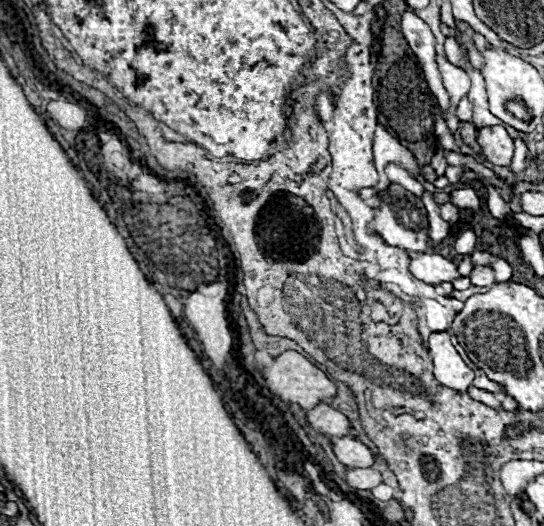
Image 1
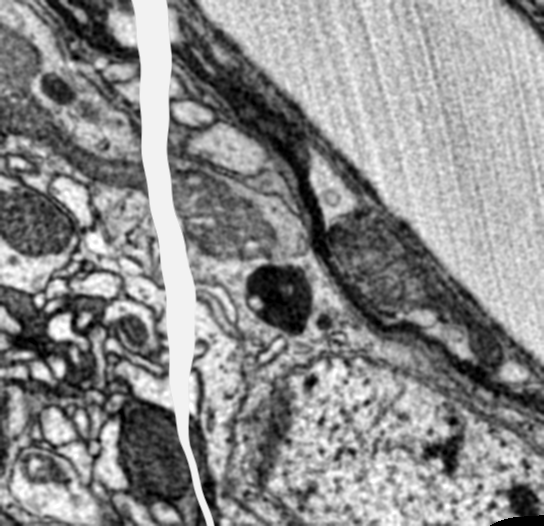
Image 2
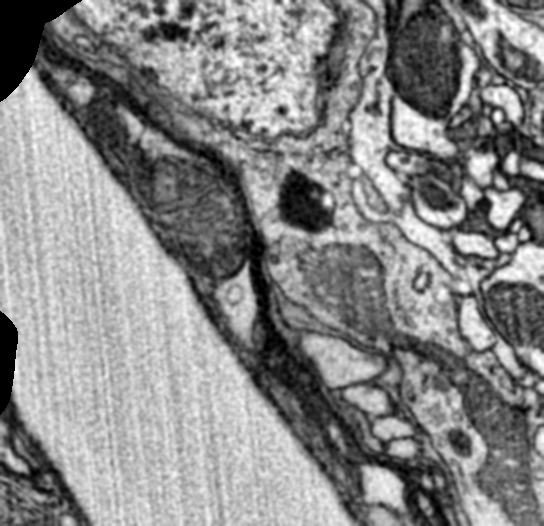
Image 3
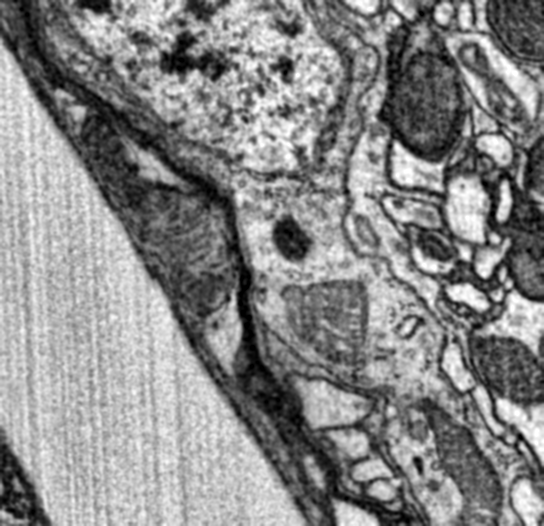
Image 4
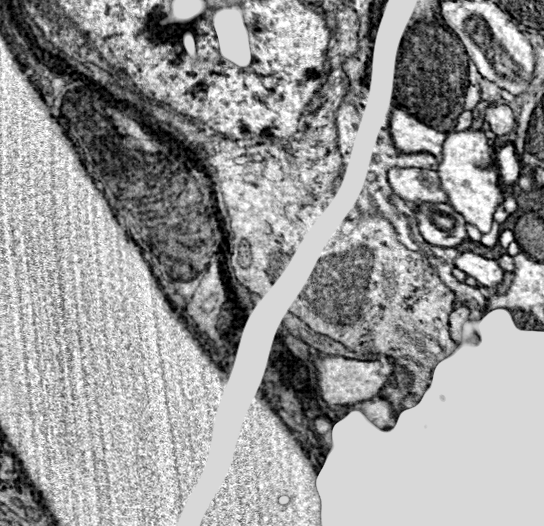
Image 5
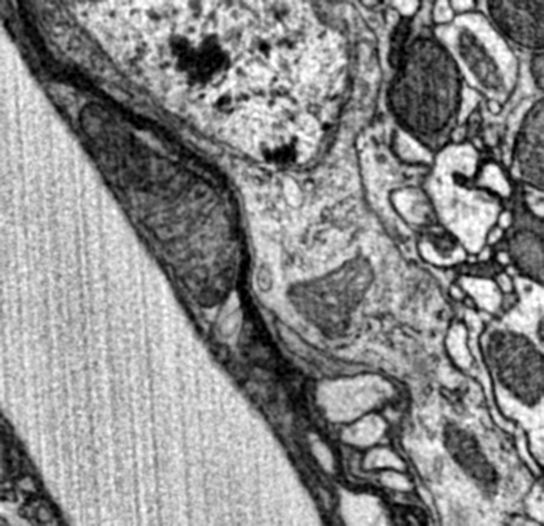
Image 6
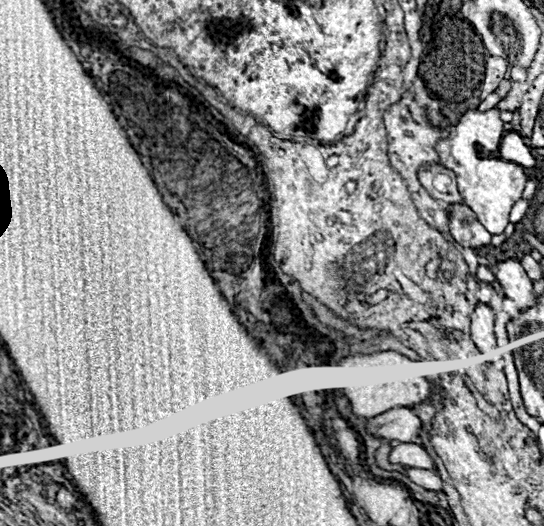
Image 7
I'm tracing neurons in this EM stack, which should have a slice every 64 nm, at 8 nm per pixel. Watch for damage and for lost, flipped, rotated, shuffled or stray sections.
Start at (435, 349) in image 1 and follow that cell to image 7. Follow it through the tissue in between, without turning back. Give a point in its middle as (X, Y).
(483, 319)

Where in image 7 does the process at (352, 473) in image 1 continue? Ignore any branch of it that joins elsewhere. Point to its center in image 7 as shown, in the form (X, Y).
(421, 477)

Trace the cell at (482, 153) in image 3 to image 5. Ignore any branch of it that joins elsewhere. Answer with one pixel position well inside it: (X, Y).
(468, 173)

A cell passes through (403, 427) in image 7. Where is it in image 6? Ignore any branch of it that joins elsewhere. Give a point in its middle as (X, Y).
(372, 430)

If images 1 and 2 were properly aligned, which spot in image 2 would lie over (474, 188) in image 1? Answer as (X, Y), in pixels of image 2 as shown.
(80, 375)

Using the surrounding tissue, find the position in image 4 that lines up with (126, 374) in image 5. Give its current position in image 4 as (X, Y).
(144, 404)

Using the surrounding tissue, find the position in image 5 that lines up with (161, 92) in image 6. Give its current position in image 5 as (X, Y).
(140, 71)

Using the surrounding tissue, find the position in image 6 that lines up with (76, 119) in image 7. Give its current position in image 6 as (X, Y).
(52, 153)

